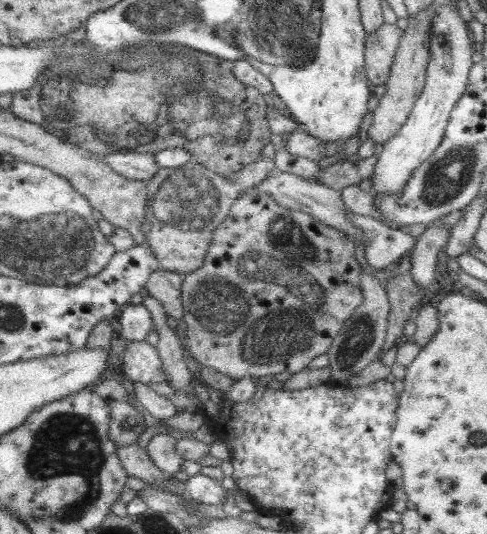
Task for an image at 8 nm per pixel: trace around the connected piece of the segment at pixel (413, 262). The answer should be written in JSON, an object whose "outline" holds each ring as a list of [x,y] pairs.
{"outline":[[[446,215],[426,224],[425,231],[417,236],[417,241],[411,250],[408,271],[418,286],[428,286],[433,281],[436,254],[442,246],[445,246],[449,235],[448,231],[439,225],[438,220]]]}

